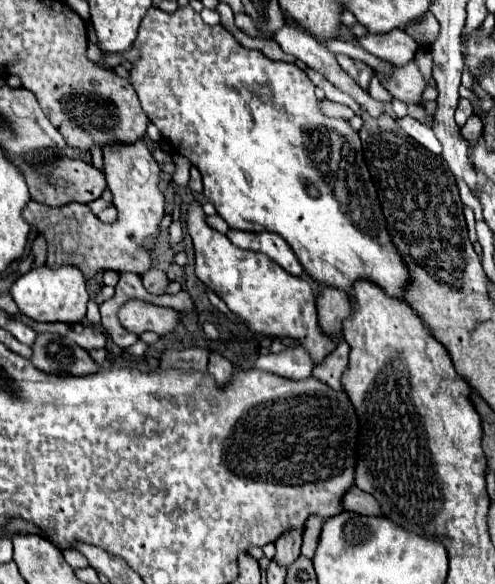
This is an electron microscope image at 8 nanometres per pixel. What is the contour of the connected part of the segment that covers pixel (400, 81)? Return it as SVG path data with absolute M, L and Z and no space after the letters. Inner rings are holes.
M414 61L404 65L404 67L394 67L392 77L380 75L380 73L378 73L378 77L382 79L384 87L392 93L392 97L408 103L408 115L410 117L416 117L418 121L426 121L426 125L432 125L432 119L428 119L424 115L424 111L420 109L420 103L422 103L420 95L428 83L424 81L424 77L418 71Z

